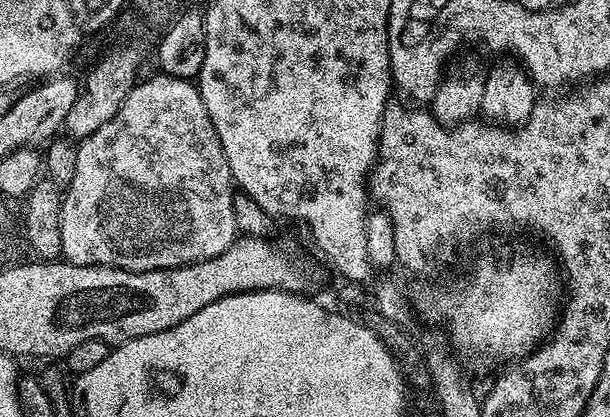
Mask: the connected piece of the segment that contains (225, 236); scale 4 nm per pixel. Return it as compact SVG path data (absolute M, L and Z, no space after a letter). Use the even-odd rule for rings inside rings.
M156 74L150 80L142 79L133 85L131 94L119 106L119 114L99 126L92 134L77 144L75 158L75 178L64 189L59 214L60 237L62 238L61 256L68 263L79 266L107 266L122 268L132 272L146 272L160 268L183 268L186 264L202 264L204 260L223 254L233 241L238 239L237 223L235 222L235 185L233 175L227 166L227 158L223 154L223 146L219 142L219 134L215 134L215 126L207 114L207 106L203 106L200 87L193 80L180 80L177 76Z

